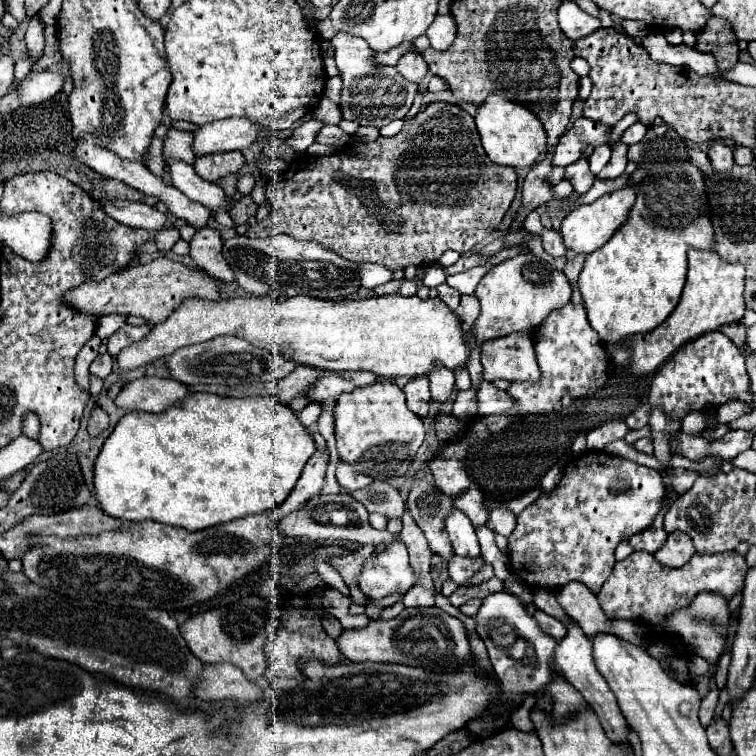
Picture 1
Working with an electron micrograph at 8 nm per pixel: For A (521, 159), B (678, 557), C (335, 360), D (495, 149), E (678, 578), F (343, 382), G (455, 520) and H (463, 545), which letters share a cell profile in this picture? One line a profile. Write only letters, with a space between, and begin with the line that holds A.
A D
B
C
E
F
G H

